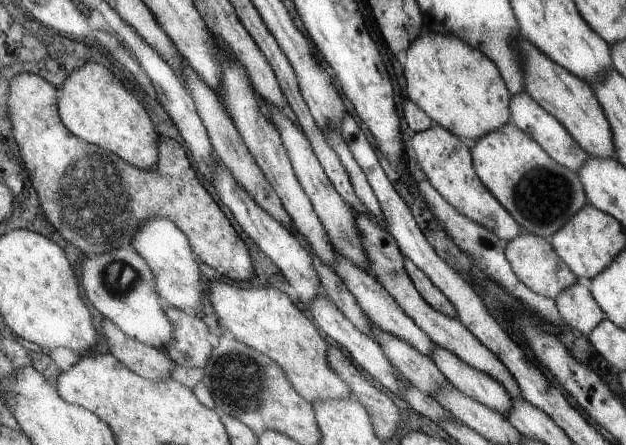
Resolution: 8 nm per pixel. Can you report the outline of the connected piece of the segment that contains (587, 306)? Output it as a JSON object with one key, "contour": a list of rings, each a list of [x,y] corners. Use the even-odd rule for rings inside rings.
{"contour":[[[579,283],[565,289],[555,301],[565,324],[587,337],[607,318],[592,291]]]}

